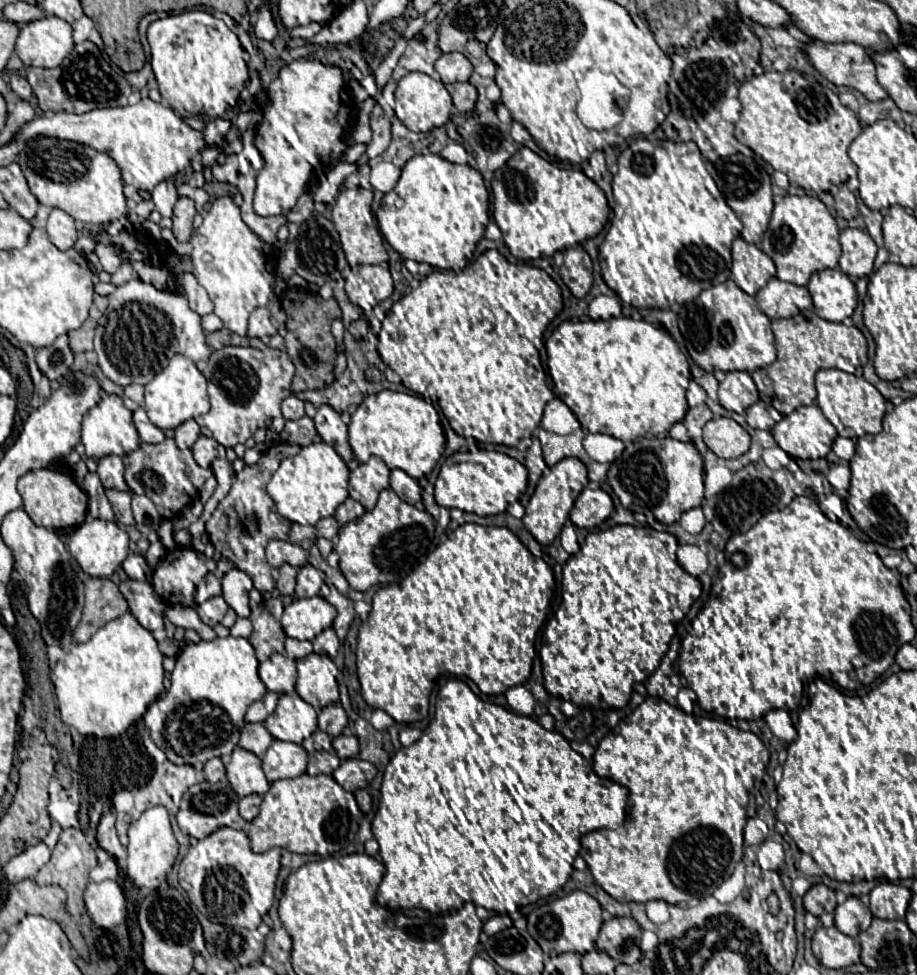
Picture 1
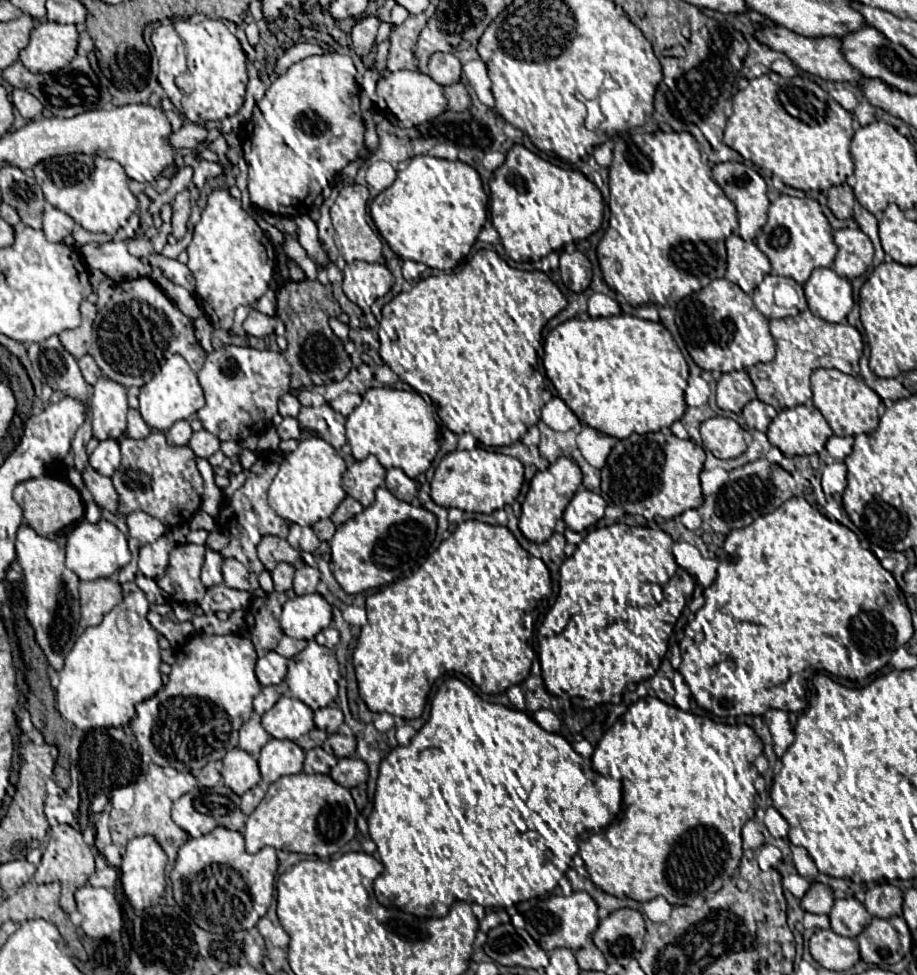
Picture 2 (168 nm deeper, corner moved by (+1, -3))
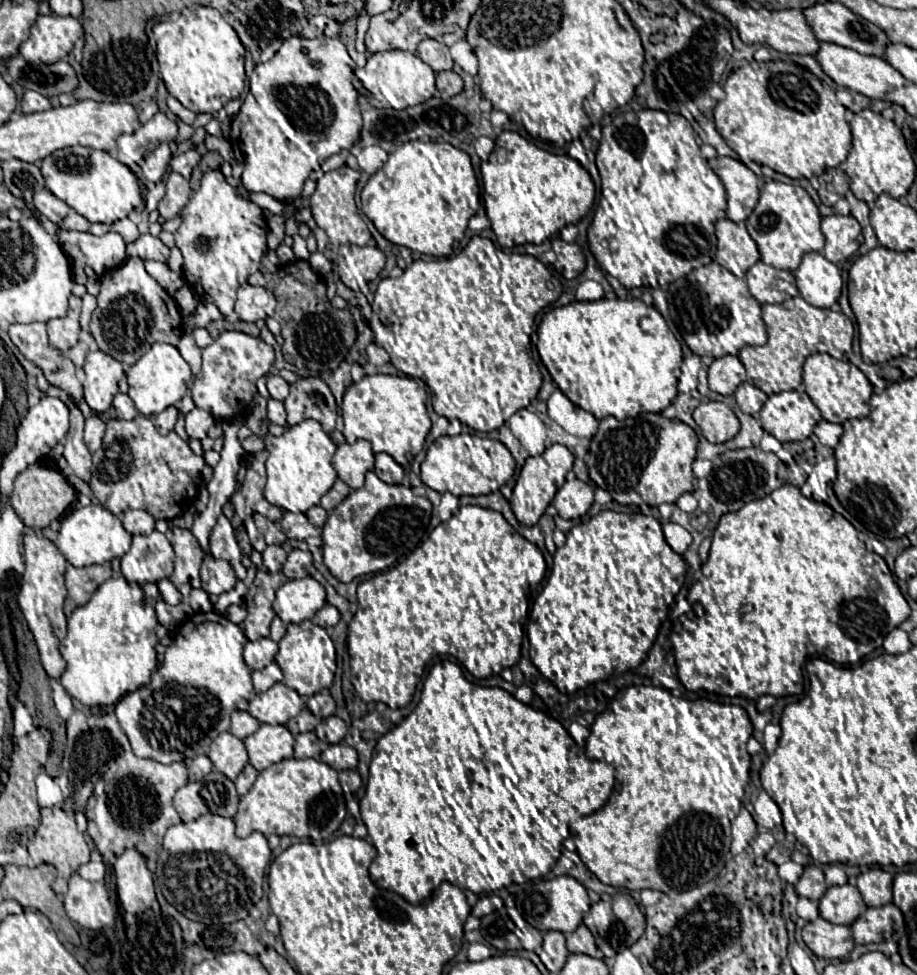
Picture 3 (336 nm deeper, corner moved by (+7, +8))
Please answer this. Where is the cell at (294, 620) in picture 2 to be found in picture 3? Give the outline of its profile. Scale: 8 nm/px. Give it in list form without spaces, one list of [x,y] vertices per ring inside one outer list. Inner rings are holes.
[[[310,576],[300,578],[300,580],[288,580],[276,590],[276,600],[274,600],[274,612],[276,616],[282,618],[284,624],[298,624],[300,620],[310,620],[320,608],[326,604],[326,592],[324,588]]]

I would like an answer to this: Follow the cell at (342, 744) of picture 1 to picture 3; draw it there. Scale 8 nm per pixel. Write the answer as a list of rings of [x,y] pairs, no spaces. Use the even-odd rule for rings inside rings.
[[[330,716],[330,718],[322,720],[322,723],[315,729],[315,733],[322,741],[326,741],[326,736],[328,736],[330,744],[338,744],[346,736],[346,724],[338,716]],[[324,730],[326,730],[326,734],[324,734]]]

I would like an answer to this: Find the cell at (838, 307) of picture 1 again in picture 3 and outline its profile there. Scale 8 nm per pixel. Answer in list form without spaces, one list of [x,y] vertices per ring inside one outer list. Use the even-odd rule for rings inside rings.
[[[808,252],[794,272],[794,278],[802,298],[816,308],[830,308],[840,298],[840,270],[820,252]]]

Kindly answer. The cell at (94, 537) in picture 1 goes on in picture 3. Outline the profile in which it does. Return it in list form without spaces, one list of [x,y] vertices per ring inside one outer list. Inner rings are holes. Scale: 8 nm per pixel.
[[[92,504],[86,508],[74,508],[70,514],[64,516],[56,546],[72,566],[82,568],[92,564],[106,564],[112,558],[124,556],[130,548],[130,542],[132,542],[132,536],[122,528],[122,522],[106,508]]]

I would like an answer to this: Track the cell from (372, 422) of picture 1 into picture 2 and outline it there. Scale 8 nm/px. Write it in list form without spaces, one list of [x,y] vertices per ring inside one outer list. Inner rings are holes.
[[[390,387],[368,389],[362,403],[346,419],[346,437],[354,459],[376,455],[390,469],[402,469],[410,479],[424,473],[440,449],[440,429],[434,419],[434,409],[416,391],[398,391]]]

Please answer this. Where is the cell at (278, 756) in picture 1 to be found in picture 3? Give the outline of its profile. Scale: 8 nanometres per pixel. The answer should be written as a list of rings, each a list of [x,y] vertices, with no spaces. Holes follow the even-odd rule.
[[[260,724],[260,728],[250,734],[244,744],[250,756],[250,764],[258,772],[294,756],[294,736],[288,732],[286,726]]]

